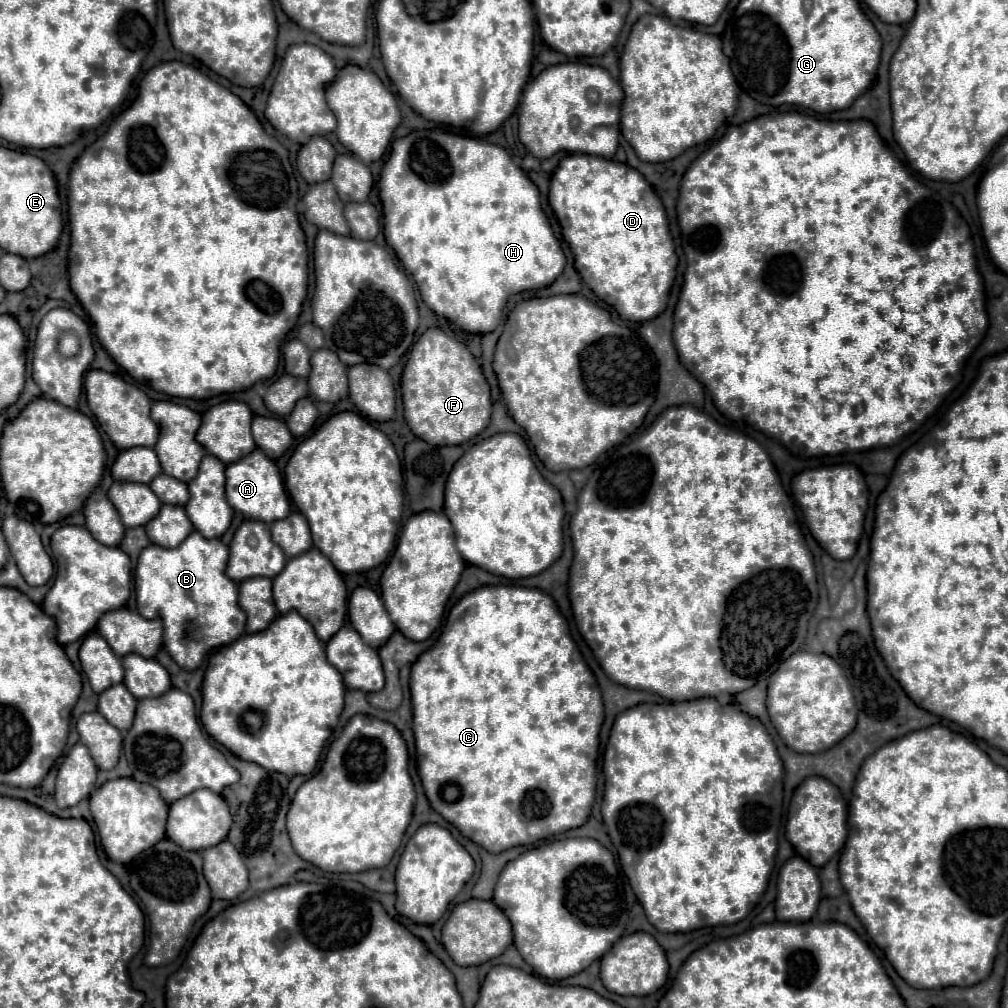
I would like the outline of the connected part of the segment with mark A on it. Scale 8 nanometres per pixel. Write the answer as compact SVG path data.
M255 448L251 454L247 454L243 460L237 460L235 464L227 464L227 502L231 508L245 518L259 520L265 524L271 524L275 520L281 520L289 514L289 496L283 486L283 478L275 466L273 460L269 460L265 454L261 454L259 448Z

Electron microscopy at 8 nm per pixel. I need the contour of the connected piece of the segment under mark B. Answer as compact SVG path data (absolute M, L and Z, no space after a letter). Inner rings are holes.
M195 530L179 544L179 548L159 548L157 544L151 544L139 556L135 568L137 612L147 618L163 620L163 644L171 658L185 670L195 670L209 650L227 646L245 632L245 612L237 604L237 582L225 576L227 558L229 548L221 540L207 540Z

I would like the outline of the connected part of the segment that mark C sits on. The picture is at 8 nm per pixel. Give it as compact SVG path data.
M487 585L465 594L451 610L445 622L445 632L437 644L425 650L411 666L411 702L413 702L413 734L417 750L417 774L421 778L429 804L447 822L451 822L465 838L483 846L487 852L503 852L513 846L527 846L545 840L553 834L567 832L587 822L589 808L595 800L595 758L600 749L603 724L603 700L595 676L585 664L569 636L565 618L559 614L551 596L537 588Z

